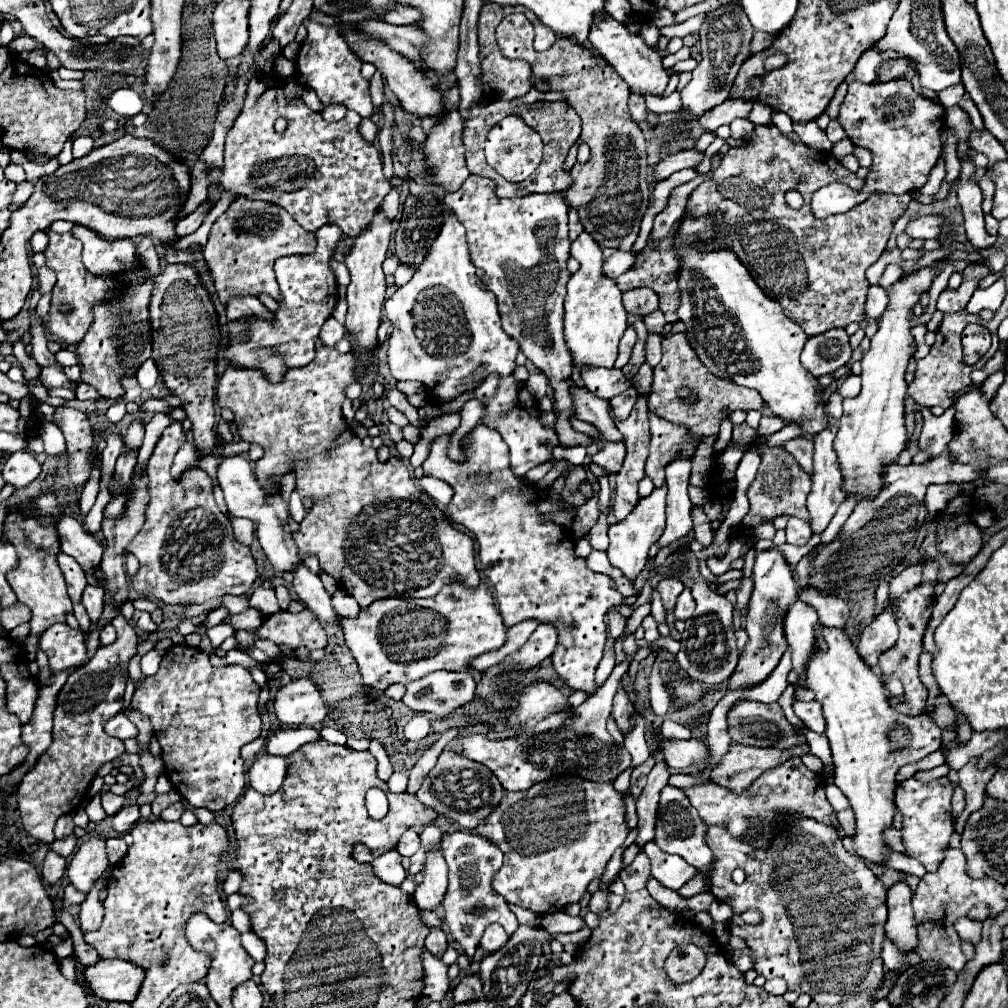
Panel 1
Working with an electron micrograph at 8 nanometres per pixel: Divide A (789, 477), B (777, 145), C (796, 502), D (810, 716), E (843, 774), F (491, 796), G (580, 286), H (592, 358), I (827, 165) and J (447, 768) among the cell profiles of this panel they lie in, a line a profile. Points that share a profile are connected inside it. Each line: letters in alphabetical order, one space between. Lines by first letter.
A C
B I
D
E
F J
G H

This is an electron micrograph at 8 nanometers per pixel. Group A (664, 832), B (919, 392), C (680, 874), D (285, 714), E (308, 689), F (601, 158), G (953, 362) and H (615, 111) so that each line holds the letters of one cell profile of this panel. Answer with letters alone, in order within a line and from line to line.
A
B G
C
D E
F H

